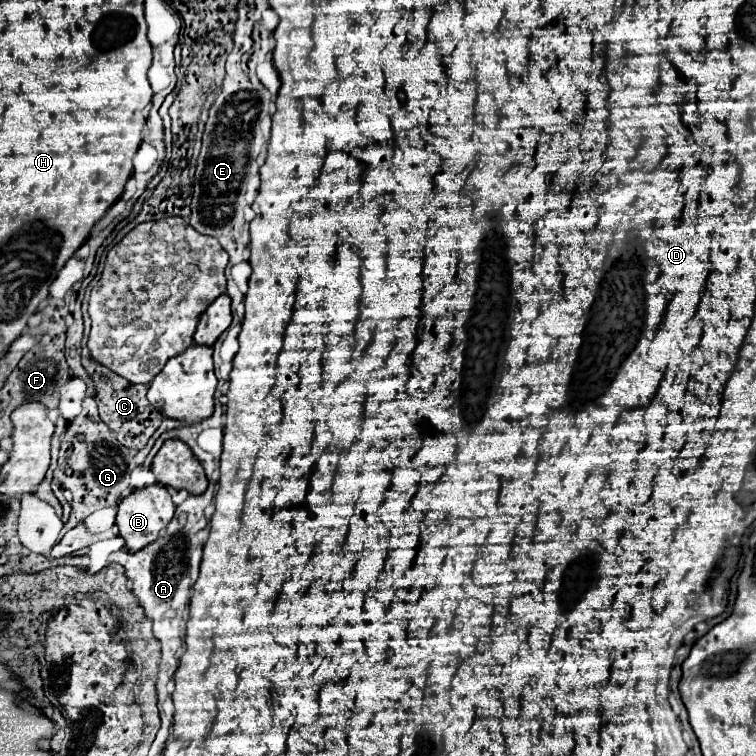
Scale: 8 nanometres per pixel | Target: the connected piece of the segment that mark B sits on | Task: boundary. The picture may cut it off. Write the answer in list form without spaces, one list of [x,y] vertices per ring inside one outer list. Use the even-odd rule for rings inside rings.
[[[150,485],[138,491],[132,491],[126,499],[120,501],[118,505],[118,515],[116,515],[116,525],[118,525],[118,535],[126,541],[126,549],[130,553],[136,553],[138,549],[144,549],[150,545],[150,541],[158,539],[158,533],[166,529],[166,525],[174,517],[174,503],[166,487],[162,485]]]

